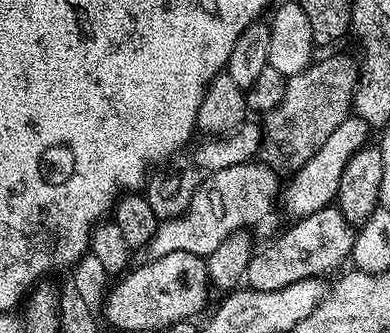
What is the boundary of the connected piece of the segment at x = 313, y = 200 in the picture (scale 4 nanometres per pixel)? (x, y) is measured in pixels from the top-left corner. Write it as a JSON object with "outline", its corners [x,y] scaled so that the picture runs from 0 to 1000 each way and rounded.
{"outline":[[[897,345],[885,354],[877,375],[838,411],[828,435],[749,526],[751,538],[721,580],[721,619],[733,646],[733,661],[759,664],[792,649],[818,628],[846,619],[864,592],[872,535],[890,483],[918,453],[921,444],[944,432],[951,384],[931,354]]]}

